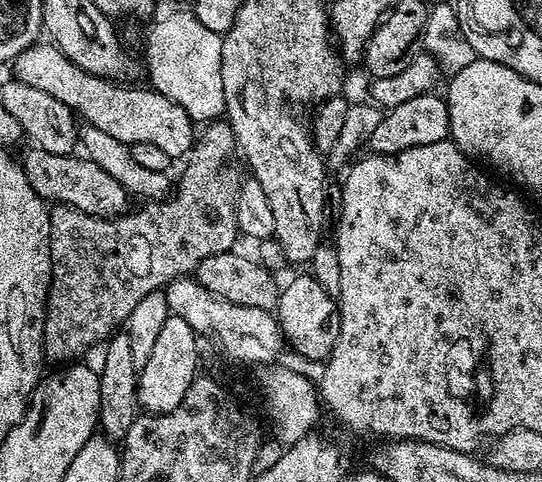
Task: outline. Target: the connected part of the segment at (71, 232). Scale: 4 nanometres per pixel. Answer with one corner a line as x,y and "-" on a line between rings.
215,120
209,121
203,127
204,130
199,131
198,137
195,139
194,145
187,155
186,163
188,167
184,170
184,175
174,186
174,193
165,198
163,201
145,201
141,210
133,209
131,212
121,214
118,218
95,218
81,210
73,210
70,206
53,205
50,210
50,260
52,261
52,279
48,285
48,303
44,305
44,357
52,364
68,364
73,360
79,359
91,346
99,346
108,341
113,333
119,331
121,327
127,323
130,312
138,304
138,300
142,300
142,296
157,293
168,283
176,278
182,278
191,275
202,260
206,260
206,256
218,256
222,252
232,250
235,247
236,238
238,239
238,231
236,228
236,198
240,194
240,184
242,175
235,170
234,167
228,166
228,161
232,157
237,157
238,147
236,137
231,128
228,127
227,121

